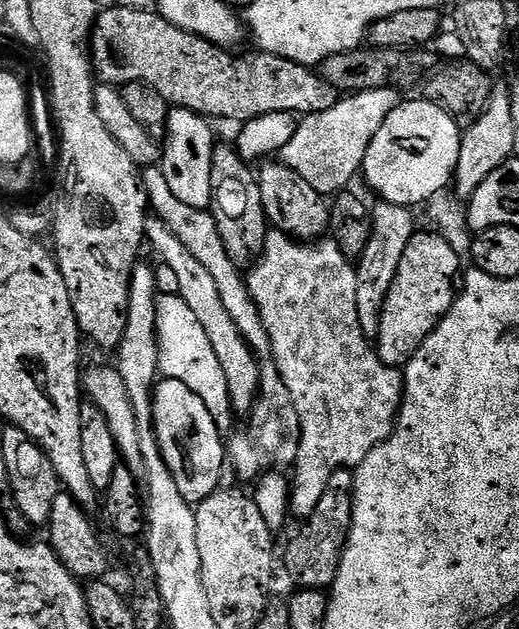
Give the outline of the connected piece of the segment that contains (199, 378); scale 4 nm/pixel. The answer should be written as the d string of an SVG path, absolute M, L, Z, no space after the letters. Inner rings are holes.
M178 294L158 295L155 304L155 335L159 341L159 374L163 378L181 380L181 384L193 388L193 392L205 400L205 408L209 408L209 416L213 416L220 434L230 435L233 430L233 411L221 360L217 360L213 344L209 344L209 336L205 336L205 328L201 328L196 314Z

